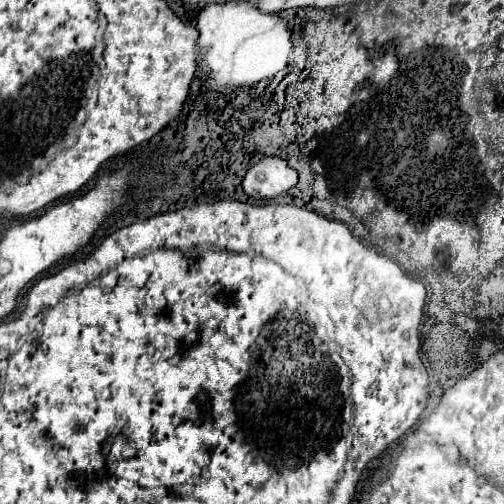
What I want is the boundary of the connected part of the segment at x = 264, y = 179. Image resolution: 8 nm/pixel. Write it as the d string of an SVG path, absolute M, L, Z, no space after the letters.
M265 156L257 164L253 164L243 178L243 190L257 200L275 198L295 184L297 172L289 168L287 160L279 156Z

